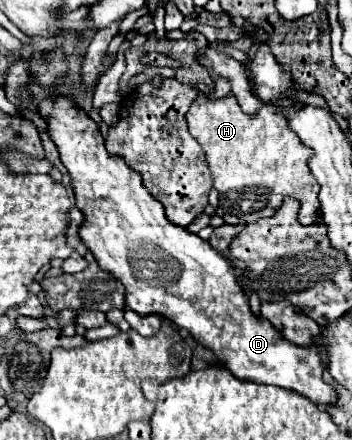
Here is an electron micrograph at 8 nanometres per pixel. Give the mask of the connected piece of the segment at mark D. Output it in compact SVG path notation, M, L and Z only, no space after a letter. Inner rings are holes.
M59 96L55 100L43 100L39 104L39 112L43 118L47 118L49 136L57 144L61 162L71 174L71 184L77 200L75 204L85 214L85 224L81 226L79 236L83 244L93 252L99 268L111 272L115 278L119 278L119 282L123 282L127 290L125 304L131 310L139 312L141 316L161 314L177 328L185 328L199 344L211 350L217 360L239 380L287 388L301 396L307 396L315 404L335 402L335 392L329 384L323 382L325 364L319 358L319 350L315 346L301 348L287 342L267 320L257 318L251 312L249 302L237 284L239 272L231 264L231 260L213 250L209 242L205 242L197 234L191 234L187 228L175 226L167 220L163 206L143 188L141 176L131 170L121 158L107 154L97 124L83 110L79 110L69 98Z

